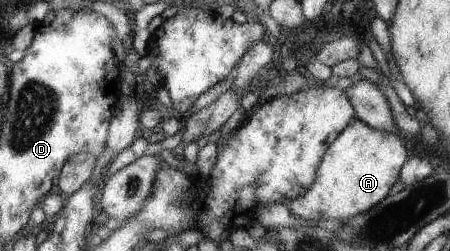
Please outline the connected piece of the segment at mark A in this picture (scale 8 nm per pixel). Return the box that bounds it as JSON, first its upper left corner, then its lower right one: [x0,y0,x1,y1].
[286,118,411,222]

